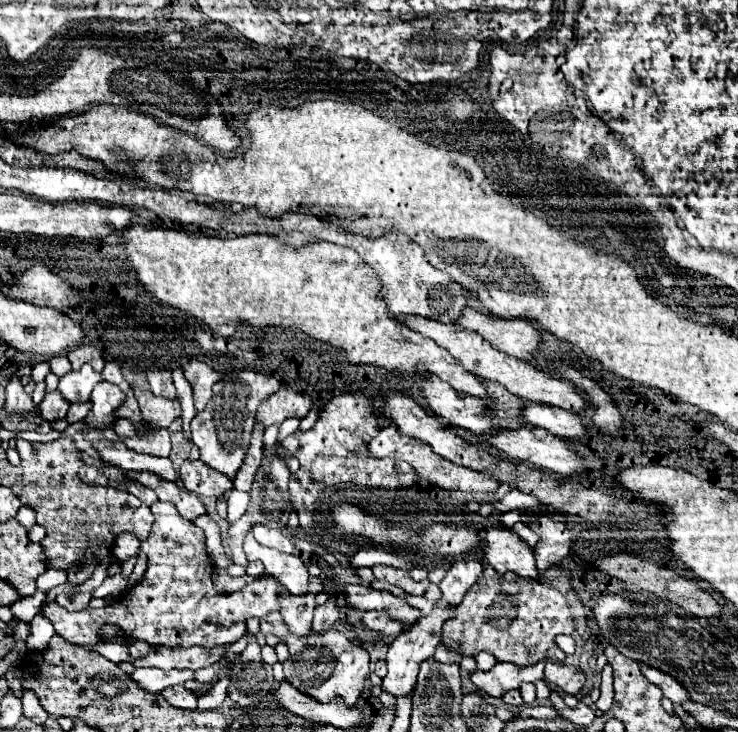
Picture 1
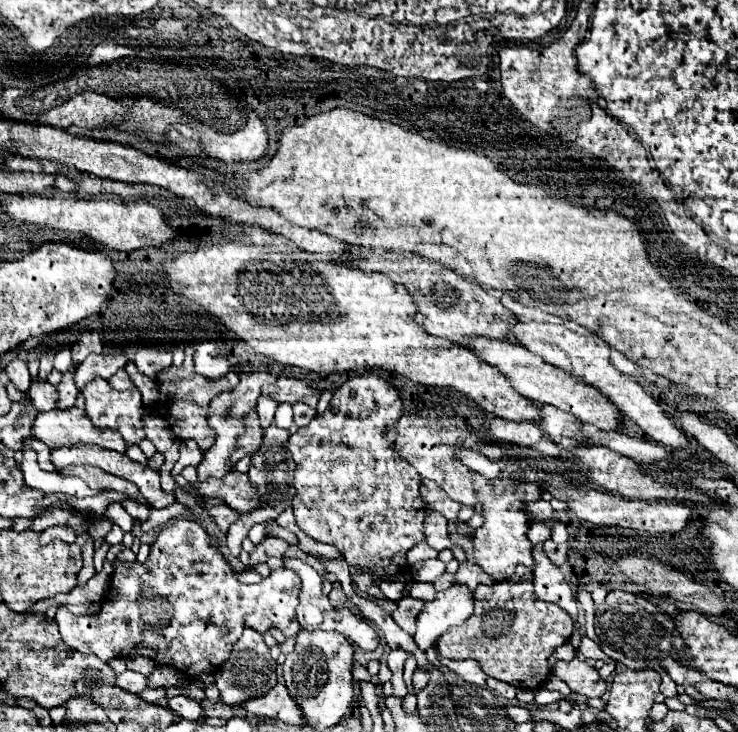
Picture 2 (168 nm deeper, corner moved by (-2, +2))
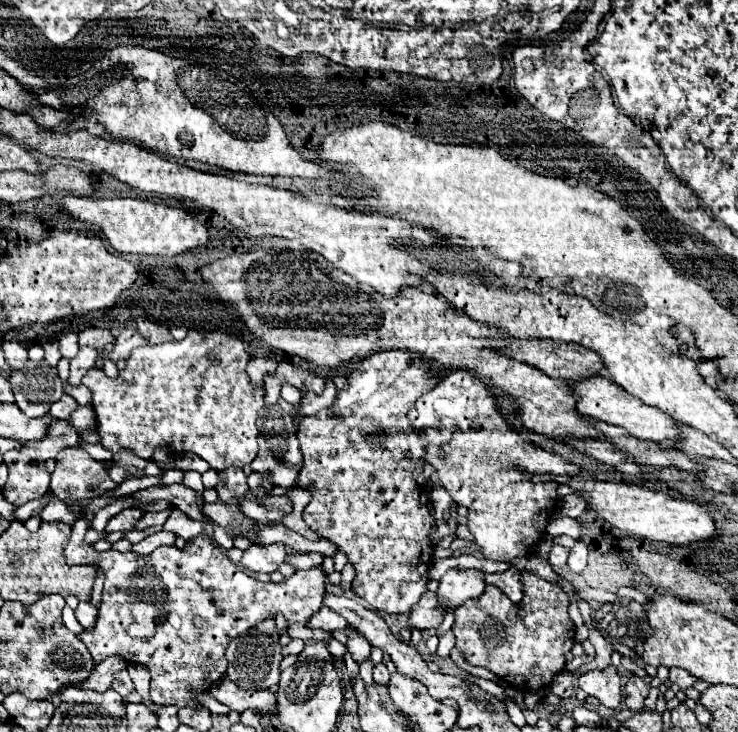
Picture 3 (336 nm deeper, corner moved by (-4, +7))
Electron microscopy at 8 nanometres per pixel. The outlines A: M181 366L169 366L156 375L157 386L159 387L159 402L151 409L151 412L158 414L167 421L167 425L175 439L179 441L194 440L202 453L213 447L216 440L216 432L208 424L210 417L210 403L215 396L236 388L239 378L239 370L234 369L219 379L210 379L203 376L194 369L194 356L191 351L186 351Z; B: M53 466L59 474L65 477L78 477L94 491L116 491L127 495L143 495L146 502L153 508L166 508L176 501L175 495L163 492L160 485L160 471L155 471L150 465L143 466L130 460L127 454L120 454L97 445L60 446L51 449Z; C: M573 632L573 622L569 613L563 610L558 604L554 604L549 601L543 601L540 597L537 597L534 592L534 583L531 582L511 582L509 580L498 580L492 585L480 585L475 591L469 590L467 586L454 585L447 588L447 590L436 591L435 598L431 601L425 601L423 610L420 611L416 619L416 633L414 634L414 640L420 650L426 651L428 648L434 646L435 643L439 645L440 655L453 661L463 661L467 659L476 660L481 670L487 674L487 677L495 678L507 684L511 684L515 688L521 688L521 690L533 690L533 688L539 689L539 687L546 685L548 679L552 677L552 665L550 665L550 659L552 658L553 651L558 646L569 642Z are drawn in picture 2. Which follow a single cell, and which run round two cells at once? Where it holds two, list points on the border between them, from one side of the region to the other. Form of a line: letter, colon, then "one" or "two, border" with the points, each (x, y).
A: one
B: two, border (57, 470), (71, 464), (94, 465), (108, 473), (130, 481), (140, 493)
C: two, border (474, 591), (473, 610), (469, 617), (461, 624), (448, 628), (439, 637), (437, 642)

